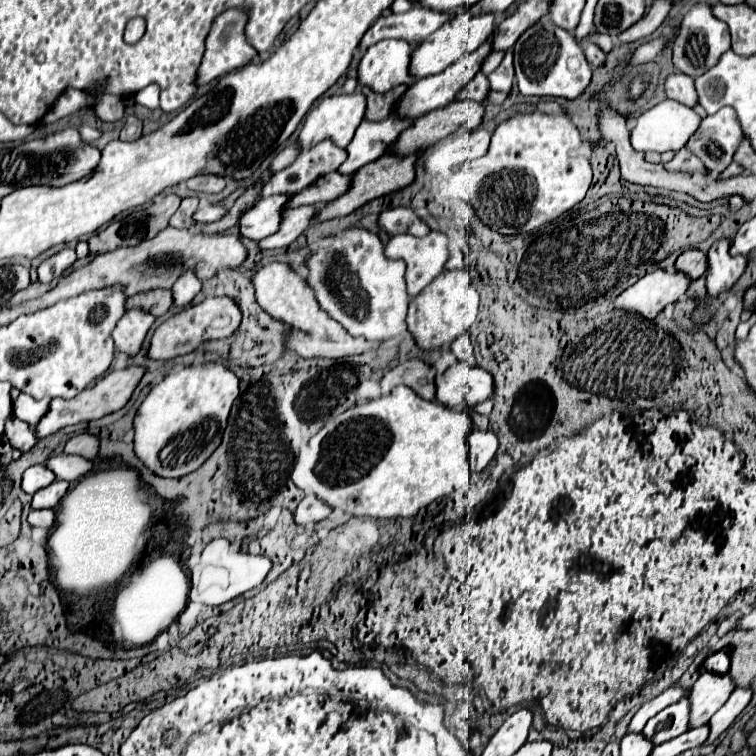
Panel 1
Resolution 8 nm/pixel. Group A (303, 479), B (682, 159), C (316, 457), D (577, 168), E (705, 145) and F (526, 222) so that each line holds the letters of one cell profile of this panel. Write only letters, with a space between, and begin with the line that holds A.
A C
B
D F
E

